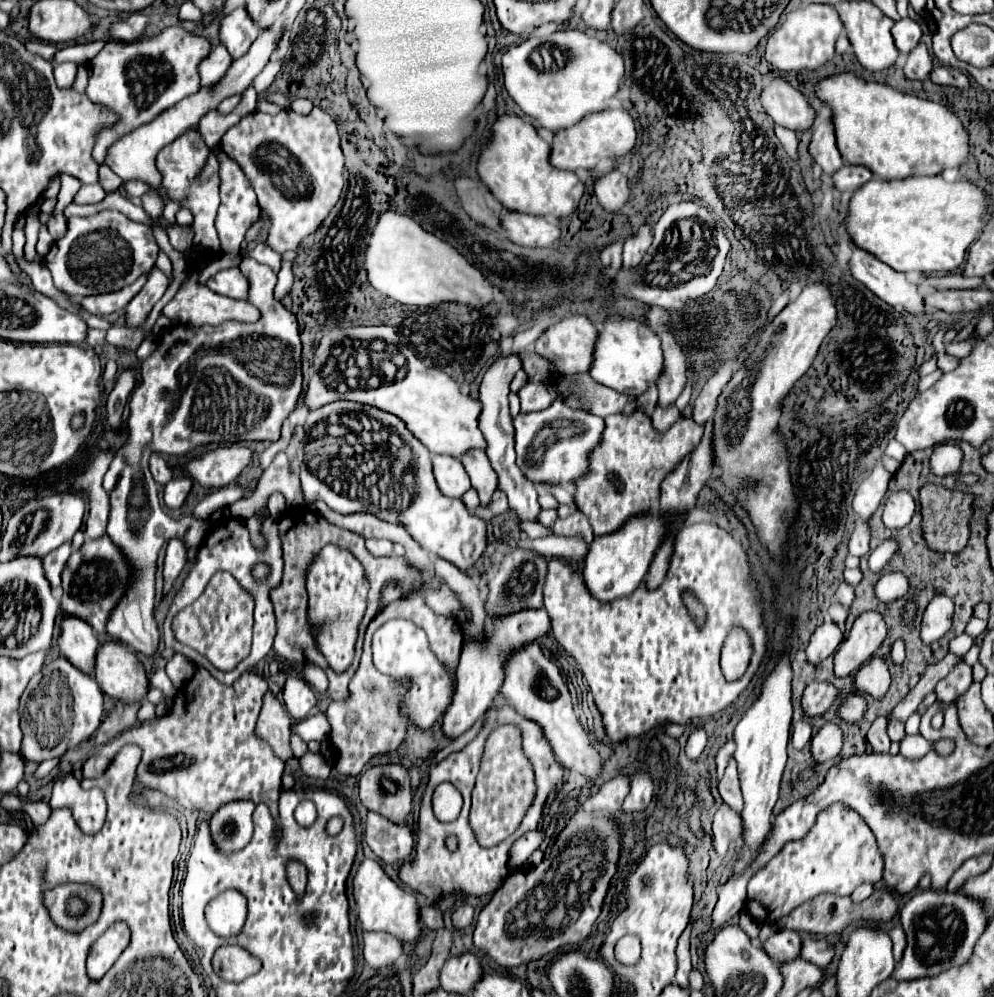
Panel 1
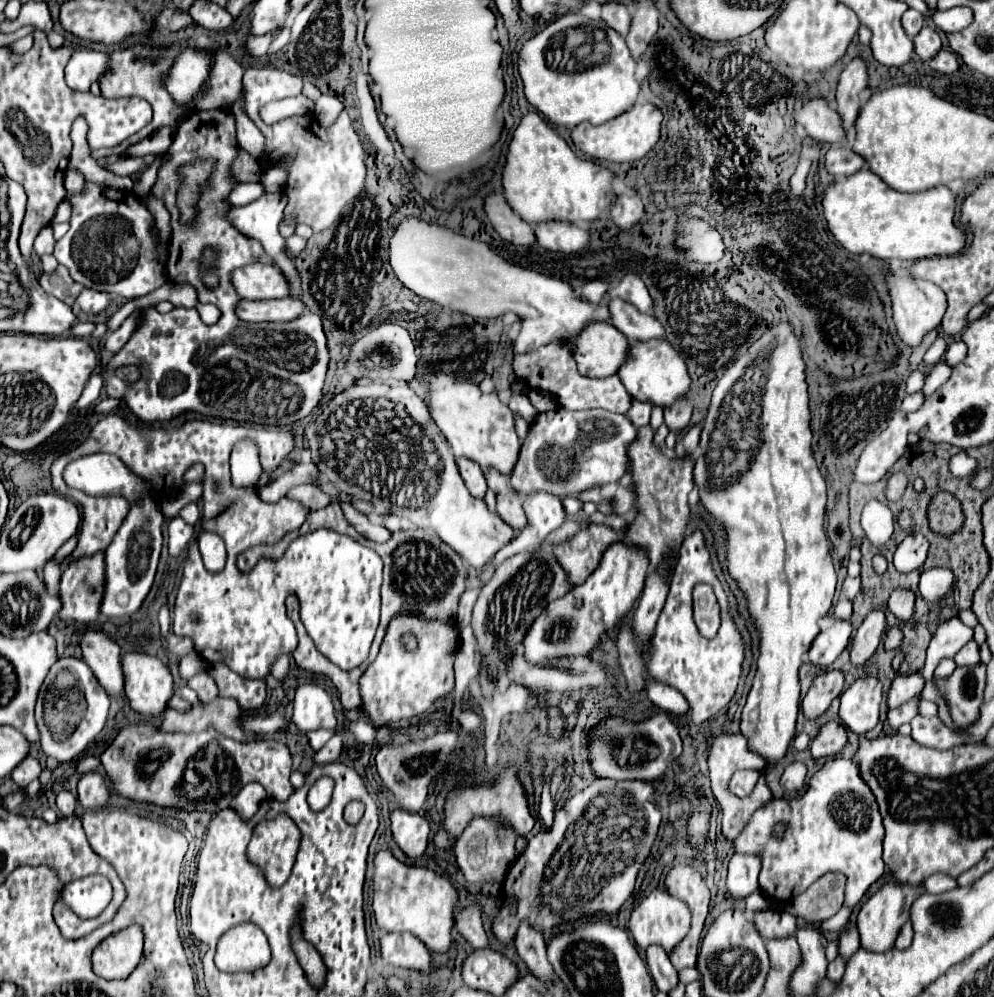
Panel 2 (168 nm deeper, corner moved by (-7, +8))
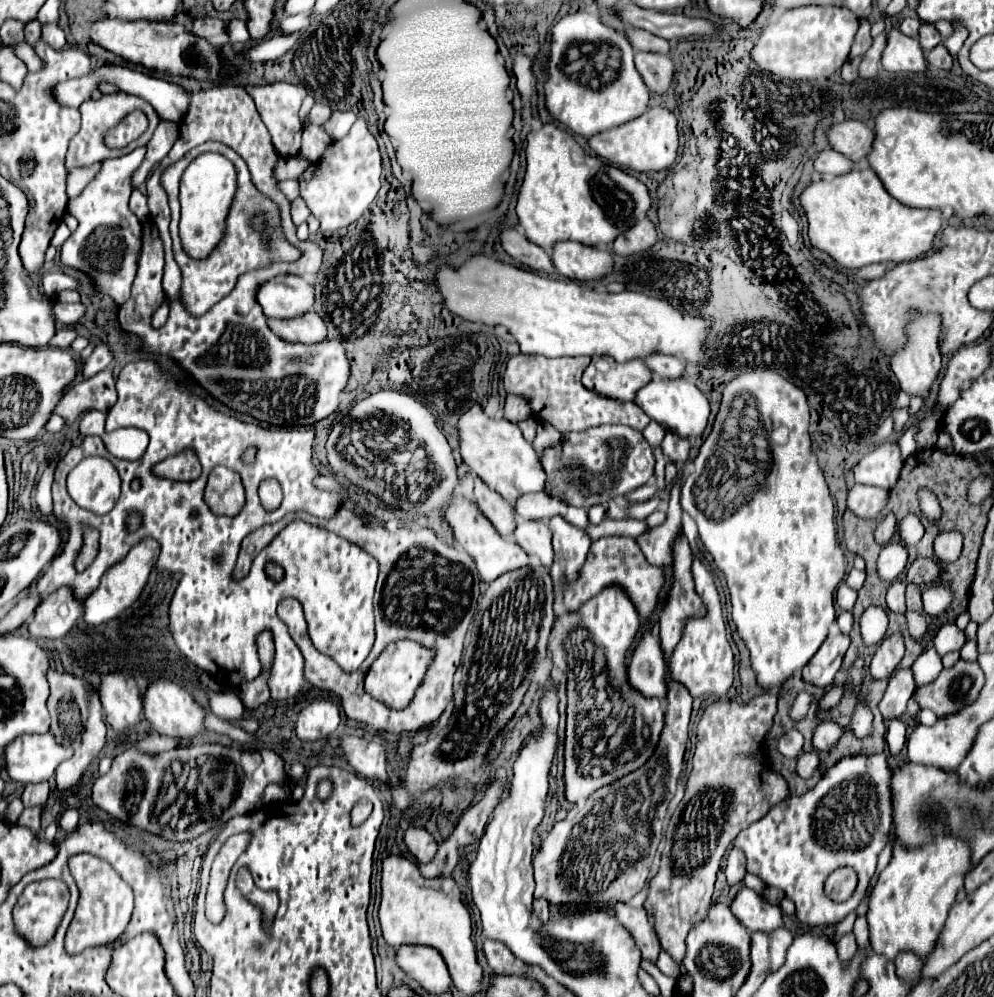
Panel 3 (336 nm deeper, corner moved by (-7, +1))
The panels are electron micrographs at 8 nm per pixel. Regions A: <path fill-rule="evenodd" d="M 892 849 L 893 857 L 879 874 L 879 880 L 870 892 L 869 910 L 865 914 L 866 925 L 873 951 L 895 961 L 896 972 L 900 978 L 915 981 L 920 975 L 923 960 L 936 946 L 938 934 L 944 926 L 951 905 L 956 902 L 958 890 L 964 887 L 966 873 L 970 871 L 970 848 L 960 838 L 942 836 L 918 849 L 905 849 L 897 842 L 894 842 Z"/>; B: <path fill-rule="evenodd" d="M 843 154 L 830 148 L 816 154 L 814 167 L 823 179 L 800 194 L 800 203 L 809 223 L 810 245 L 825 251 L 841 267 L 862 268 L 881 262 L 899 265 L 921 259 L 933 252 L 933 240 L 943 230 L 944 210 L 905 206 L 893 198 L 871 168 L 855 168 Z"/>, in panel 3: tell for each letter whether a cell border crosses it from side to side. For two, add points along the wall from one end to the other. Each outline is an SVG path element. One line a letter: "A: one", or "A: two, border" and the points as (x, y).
A: two, border (923, 959), (912, 951), (901, 950), (894, 958), (895, 960)
B: two, border (852, 170), (841, 175), (823, 177)

